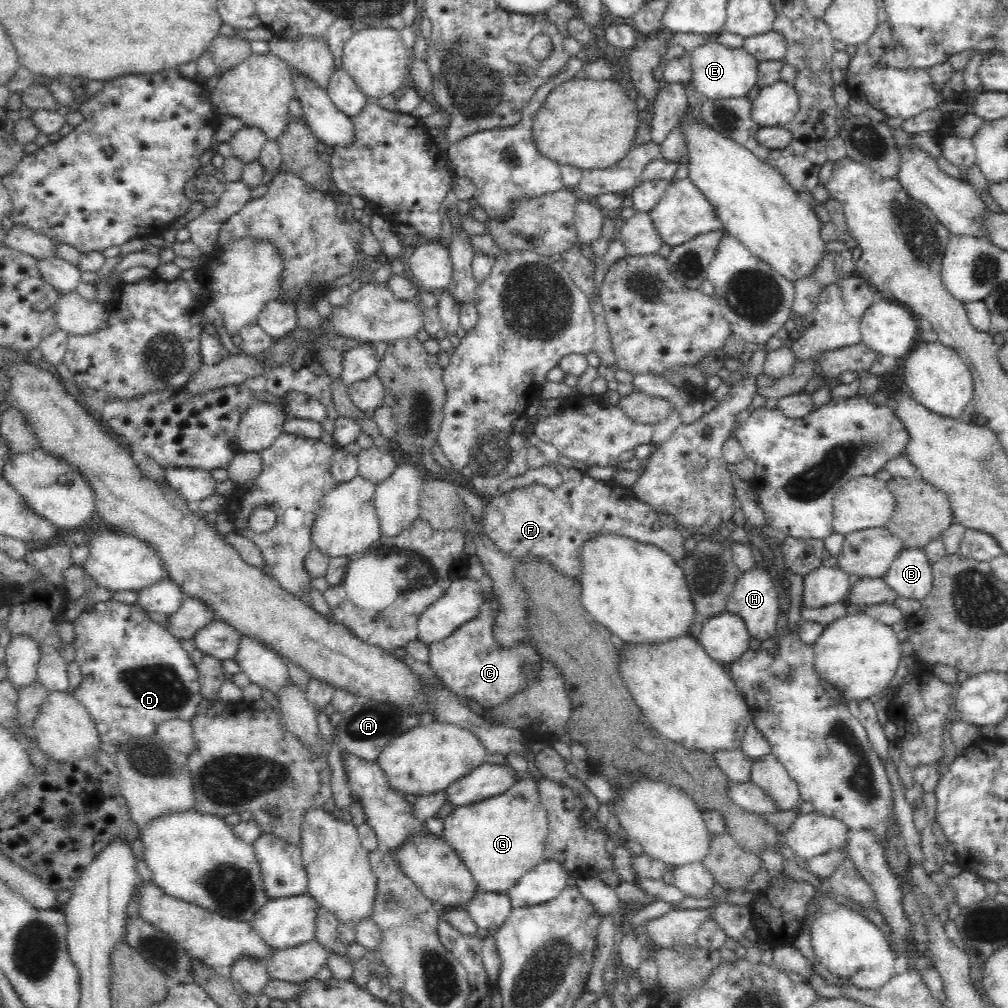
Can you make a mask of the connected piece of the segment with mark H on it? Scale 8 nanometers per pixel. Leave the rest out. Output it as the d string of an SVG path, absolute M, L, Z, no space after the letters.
M754 565L739 574L739 578L730 591L726 611L737 614L744 619L751 638L767 640L776 632L776 620L780 614L778 590L768 568Z

